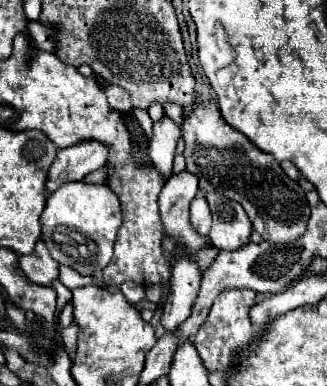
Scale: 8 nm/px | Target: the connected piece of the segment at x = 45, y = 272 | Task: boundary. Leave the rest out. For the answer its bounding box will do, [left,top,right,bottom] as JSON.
[20,240,60,286]

